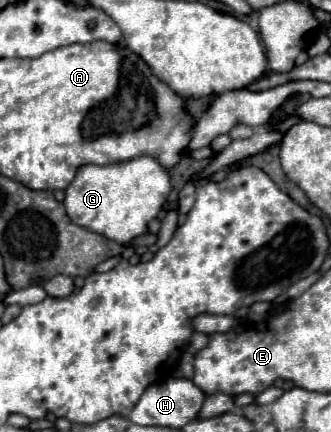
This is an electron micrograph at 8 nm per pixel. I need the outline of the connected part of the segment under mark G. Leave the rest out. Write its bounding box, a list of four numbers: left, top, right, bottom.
[64,156,170,246]

